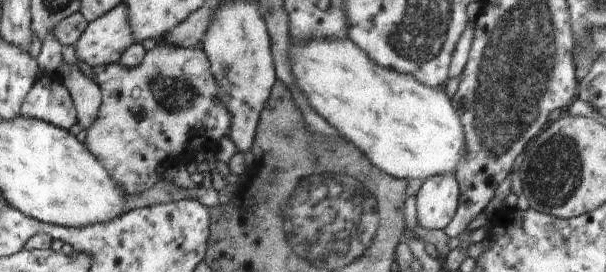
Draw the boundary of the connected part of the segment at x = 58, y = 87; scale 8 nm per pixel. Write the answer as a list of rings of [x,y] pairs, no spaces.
[[[38,71],[35,84],[21,104],[19,115],[74,130],[74,126],[78,126],[78,112],[68,88],[64,86],[62,73]]]

